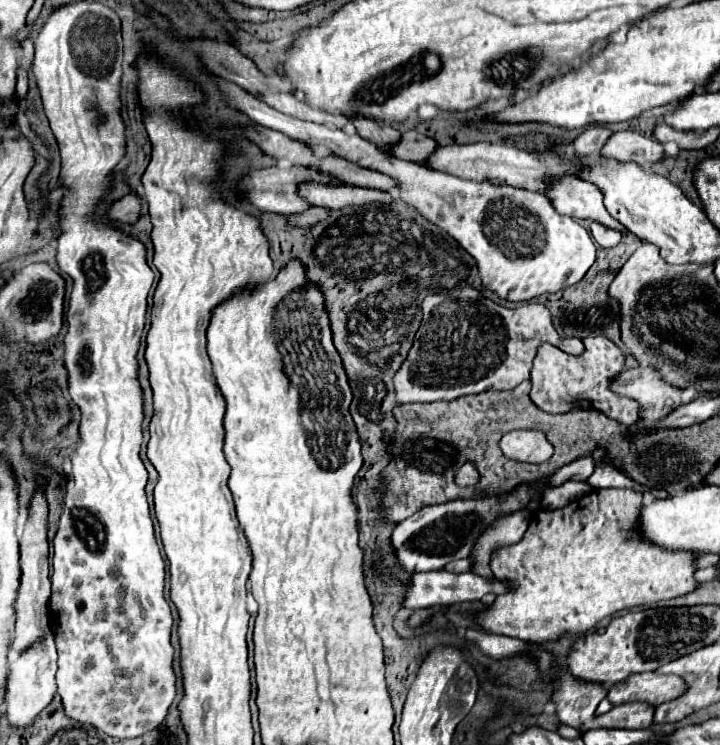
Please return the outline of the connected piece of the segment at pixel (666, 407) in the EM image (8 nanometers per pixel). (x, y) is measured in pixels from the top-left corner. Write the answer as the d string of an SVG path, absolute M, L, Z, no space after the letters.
M652 366L624 370L618 380L614 380L612 390L634 398L640 404L640 418L644 418L646 424L664 420L676 406L682 404L682 388L668 384Z

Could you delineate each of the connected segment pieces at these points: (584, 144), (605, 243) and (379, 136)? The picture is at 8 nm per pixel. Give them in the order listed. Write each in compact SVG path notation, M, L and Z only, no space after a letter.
M590 124L590 128L586 128L574 142L574 152L576 154L596 154L602 150L602 144L606 144L606 140L612 136L612 130L608 126L602 124Z
M592 222L590 230L592 230L594 240L596 240L602 248L612 248L612 246L616 246L616 244L620 242L620 238L622 238L622 232L614 230L614 228L606 228L604 224L598 224L598 222Z
M354 116L352 124L356 126L358 134L376 146L380 146L384 152L390 152L390 144L398 142L400 132L394 126L382 124L382 120L366 120L366 116Z

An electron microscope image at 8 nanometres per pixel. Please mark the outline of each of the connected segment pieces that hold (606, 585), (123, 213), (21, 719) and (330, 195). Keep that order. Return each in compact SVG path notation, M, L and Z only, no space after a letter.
M608 488L592 490L556 510L540 508L518 544L504 546L493 553L490 567L494 576L514 582L514 588L518 590L498 596L486 612L476 616L478 624L494 634L512 636L526 642L546 642L560 638L564 632L586 632L614 612L694 592L698 588L694 564L700 554L666 552L664 548L642 540L642 532L638 532L636 526L640 506L642 494L638 490Z
M130 192L128 196L112 204L108 214L112 220L118 220L122 224L134 224L140 218L140 208L142 208L140 196L136 192Z
M48 630L44 640L32 644L24 650L18 660L10 664L8 684L6 684L6 718L14 728L30 728L36 716L52 702L56 696L56 646L54 646L54 632Z
M302 184L300 196L310 200L314 206L340 210L344 206L364 206L364 204L390 204L394 198L388 192L382 190L368 190L368 188L356 188L348 184Z

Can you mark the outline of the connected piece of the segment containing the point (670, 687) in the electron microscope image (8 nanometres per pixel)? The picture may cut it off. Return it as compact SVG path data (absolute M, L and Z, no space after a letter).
M646 672L646 674L634 674L626 682L612 686L608 692L608 700L612 706L620 706L626 702L648 702L652 706L676 700L686 692L686 682L676 674L658 674L658 672Z

